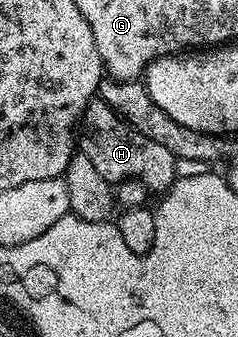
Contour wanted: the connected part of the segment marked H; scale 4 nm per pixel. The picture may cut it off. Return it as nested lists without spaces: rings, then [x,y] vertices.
[[[99,97],[92,98],[84,110],[78,127],[78,151],[90,157],[99,175],[106,177],[106,181],[113,185],[121,183],[123,179],[137,179],[148,187],[149,192],[163,193],[178,177],[178,160],[170,150],[143,136]]]

